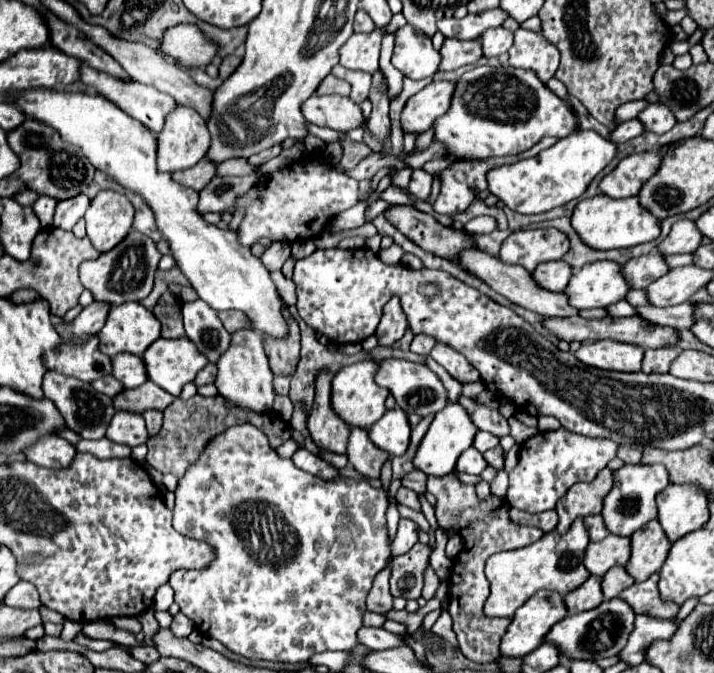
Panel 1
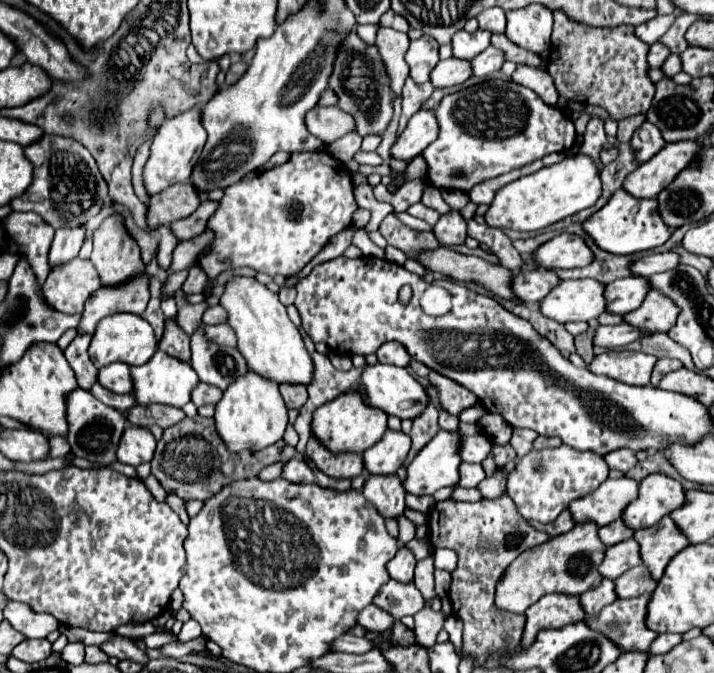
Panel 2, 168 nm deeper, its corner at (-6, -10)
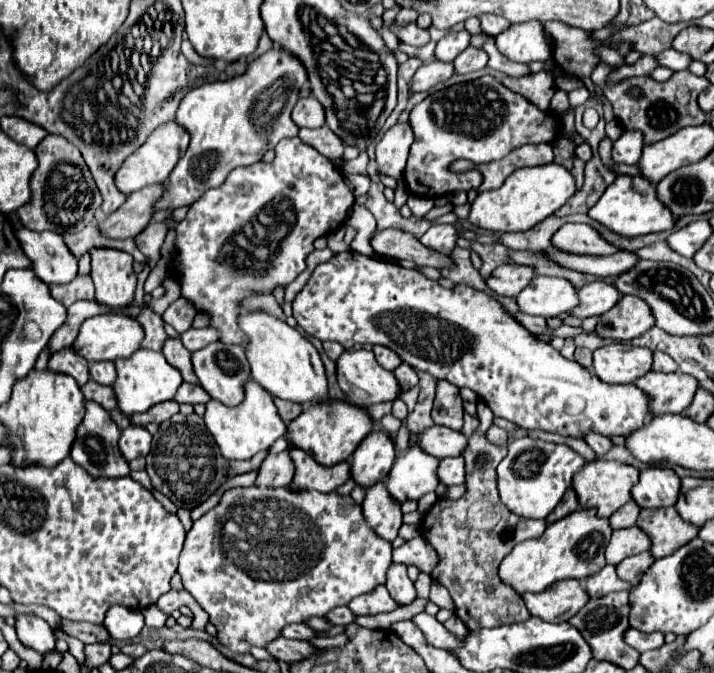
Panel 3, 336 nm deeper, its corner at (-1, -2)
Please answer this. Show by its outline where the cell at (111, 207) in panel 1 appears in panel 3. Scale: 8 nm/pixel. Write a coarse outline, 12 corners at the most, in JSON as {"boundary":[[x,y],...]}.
{"boundary":[[91,249],[95,301],[109,313],[133,305],[133,257]]}

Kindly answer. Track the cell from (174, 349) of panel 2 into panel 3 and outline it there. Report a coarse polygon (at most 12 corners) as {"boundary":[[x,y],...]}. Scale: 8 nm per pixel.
{"boundary":[[167,339],[163,355],[185,383],[197,383],[191,353],[179,339]]}

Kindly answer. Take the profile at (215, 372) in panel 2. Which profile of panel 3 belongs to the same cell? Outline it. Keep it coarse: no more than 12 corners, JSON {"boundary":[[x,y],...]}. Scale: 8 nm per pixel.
{"boundary":[[219,341],[193,353],[211,399],[237,407],[251,379],[245,347]]}

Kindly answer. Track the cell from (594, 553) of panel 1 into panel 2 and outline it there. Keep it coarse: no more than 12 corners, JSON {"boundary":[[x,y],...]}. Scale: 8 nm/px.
{"boundary":[[634,539],[606,549],[598,573],[618,579],[640,565],[640,551]]}

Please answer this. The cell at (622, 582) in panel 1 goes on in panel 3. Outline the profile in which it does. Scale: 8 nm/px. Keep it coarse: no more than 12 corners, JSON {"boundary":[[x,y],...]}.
{"boundary":[[649,551],[623,559],[617,565],[621,579],[633,587],[653,565]]}

